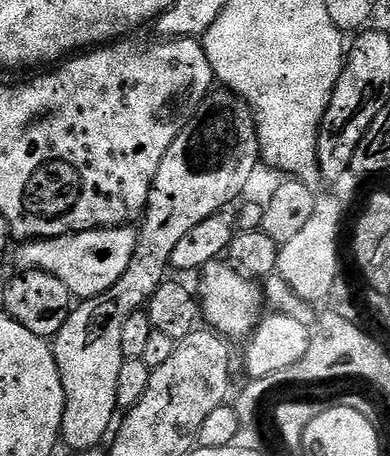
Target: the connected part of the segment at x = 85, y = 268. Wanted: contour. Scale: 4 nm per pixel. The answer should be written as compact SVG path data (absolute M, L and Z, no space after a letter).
M125 226L95 228L89 232L75 232L73 236L56 236L52 240L29 240L21 243L16 252L17 269L54 274L77 301L83 302L110 290L110 286L126 274L126 266L130 266L130 258L134 258L137 237L135 227Z

